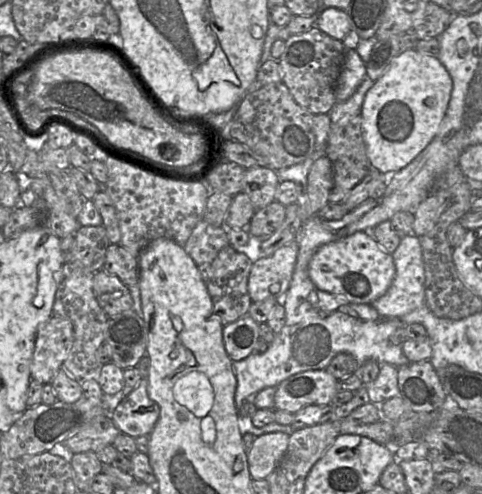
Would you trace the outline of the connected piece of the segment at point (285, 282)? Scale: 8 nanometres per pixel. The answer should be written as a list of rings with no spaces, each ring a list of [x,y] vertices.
[[[292,241],[274,252],[271,256],[261,257],[252,264],[249,279],[248,291],[252,302],[259,302],[270,296],[275,296],[278,303],[285,304],[286,293],[297,263],[299,244]]]

